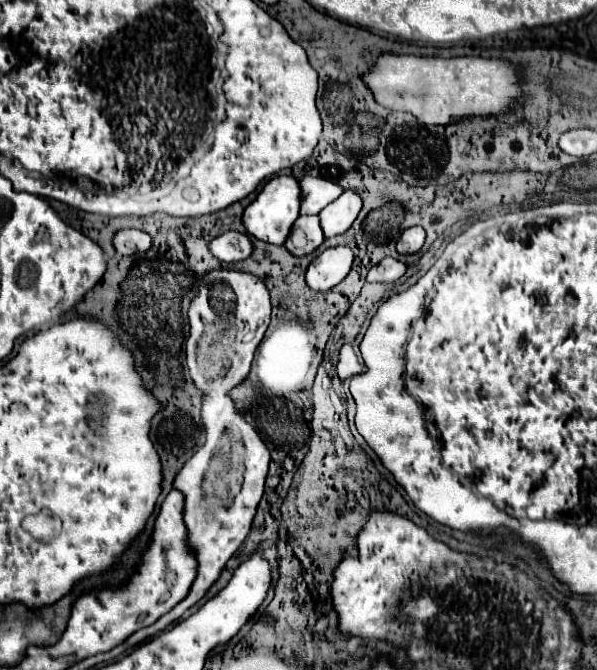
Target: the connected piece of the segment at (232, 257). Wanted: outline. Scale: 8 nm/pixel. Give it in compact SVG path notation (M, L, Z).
M227 231L227 233L219 235L217 239L211 241L209 247L211 247L211 253L225 263L243 261L253 253L253 243L251 243L249 235L239 233L239 231Z

